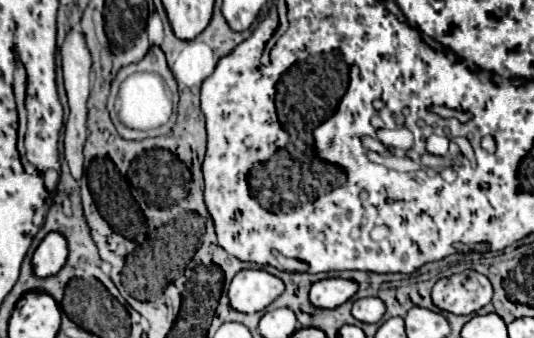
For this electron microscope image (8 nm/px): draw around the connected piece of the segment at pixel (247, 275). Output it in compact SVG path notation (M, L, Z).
M242 270L234 276L228 296L230 306L244 314L254 314L270 306L284 292L280 278L266 270Z

